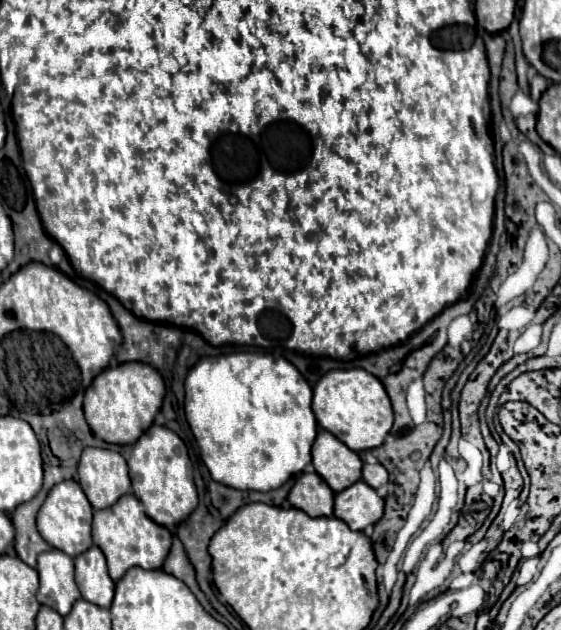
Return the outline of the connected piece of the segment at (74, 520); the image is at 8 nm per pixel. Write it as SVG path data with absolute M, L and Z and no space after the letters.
M62 481L52 487L50 495L46 497L46 503L38 511L38 531L52 547L64 551L70 557L78 557L80 553L92 547L92 513L94 509L86 499L82 487L76 481Z

